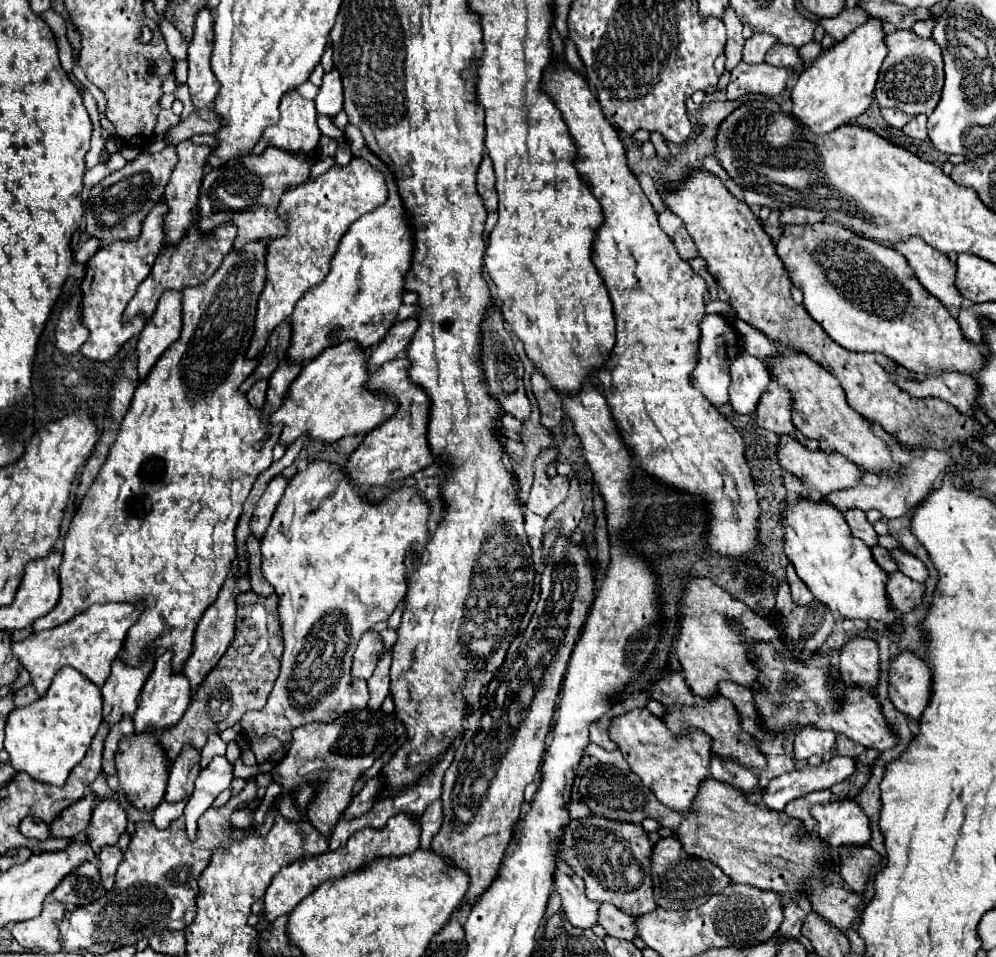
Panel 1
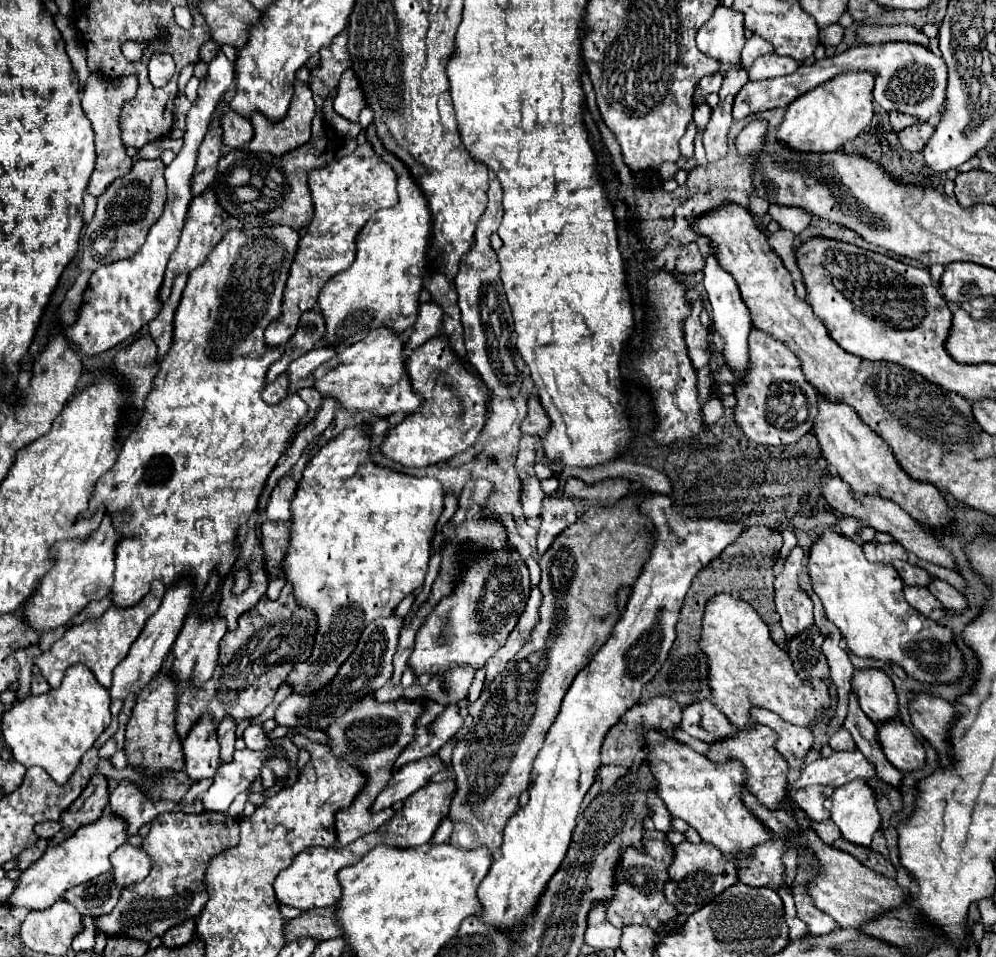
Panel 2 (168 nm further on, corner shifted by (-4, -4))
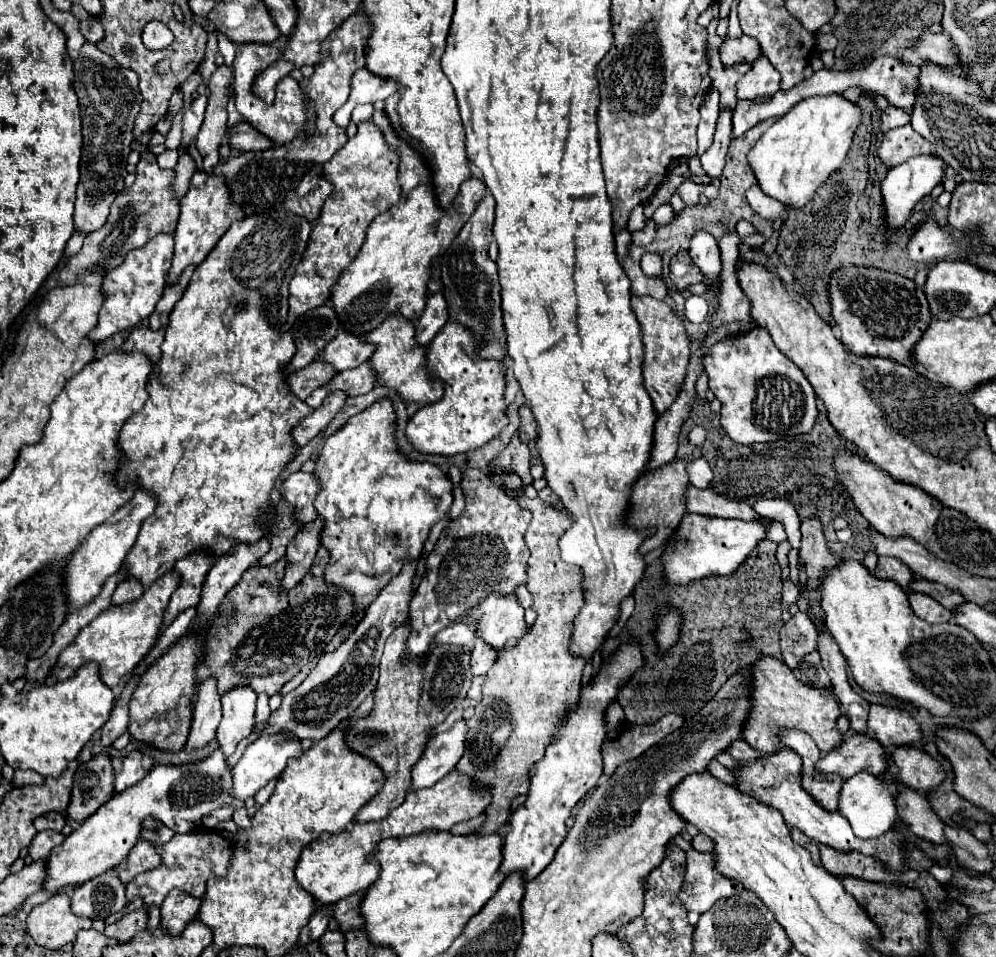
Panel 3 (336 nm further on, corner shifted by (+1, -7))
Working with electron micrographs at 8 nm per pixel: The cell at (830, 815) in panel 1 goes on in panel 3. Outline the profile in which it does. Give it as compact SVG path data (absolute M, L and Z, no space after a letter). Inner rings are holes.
M860 772L844 782L838 812L850 822L850 826L858 838L878 838L880 834L894 828L898 822L898 814L896 814L896 806L894 806L896 796L898 796L896 782L886 782L880 776Z

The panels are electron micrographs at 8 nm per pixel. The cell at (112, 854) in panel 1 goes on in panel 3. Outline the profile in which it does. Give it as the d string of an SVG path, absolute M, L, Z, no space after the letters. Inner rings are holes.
M140 840L134 850L130 852L130 856L126 860L122 860L118 866L116 866L116 874L118 878L126 884L130 882L134 876L142 874L142 872L148 872L148 870L154 870L162 864L160 860L160 854L156 852L156 848L146 842L146 840Z

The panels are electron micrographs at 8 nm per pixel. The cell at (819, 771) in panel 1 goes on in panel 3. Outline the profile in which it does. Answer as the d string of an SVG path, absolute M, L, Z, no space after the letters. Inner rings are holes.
M854 734L842 742L840 748L832 750L818 760L816 770L822 774L840 774L852 778L858 772L882 774L890 766L890 754L874 738L874 734Z

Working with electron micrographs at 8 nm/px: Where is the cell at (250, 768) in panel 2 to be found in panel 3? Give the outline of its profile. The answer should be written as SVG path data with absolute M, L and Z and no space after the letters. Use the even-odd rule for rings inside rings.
M270 734L270 736L260 736L254 744L250 744L240 758L240 762L234 766L234 788L232 796L246 800L254 796L260 788L264 788L270 780L278 780L286 762L300 758L302 748L298 738L290 738L290 734Z

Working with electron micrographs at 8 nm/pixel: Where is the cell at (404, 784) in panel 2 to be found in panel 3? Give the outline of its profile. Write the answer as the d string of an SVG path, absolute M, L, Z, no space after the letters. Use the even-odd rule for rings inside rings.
M462 718L452 730L430 738L422 758L412 768L412 790L428 788L456 768L462 752L466 750L466 734L468 726Z

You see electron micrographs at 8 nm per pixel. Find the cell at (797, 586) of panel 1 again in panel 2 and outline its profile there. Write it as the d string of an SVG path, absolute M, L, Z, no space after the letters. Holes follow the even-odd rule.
M795 547L787 557L783 573L775 579L775 605L781 615L781 625L789 637L795 637L805 627L813 625L813 601L799 587L799 571L805 567L805 551Z

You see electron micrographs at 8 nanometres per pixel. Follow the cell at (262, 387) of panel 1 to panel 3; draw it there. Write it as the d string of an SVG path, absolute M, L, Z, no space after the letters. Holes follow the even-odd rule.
M316 360L314 366L306 366L294 374L288 376L288 386L292 388L292 392L300 398L306 400L316 388L326 386L334 376L338 374L336 368L332 368L328 362Z

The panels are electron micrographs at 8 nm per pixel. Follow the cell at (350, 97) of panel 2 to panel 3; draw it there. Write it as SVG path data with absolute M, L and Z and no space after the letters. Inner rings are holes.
M362 68L354 74L352 78L352 92L348 102L334 114L334 122L342 128L348 126L350 114L358 104L364 102L376 102L376 100L386 100L390 94L394 94L400 86L392 82L392 78L378 78L376 74L370 74L370 70Z

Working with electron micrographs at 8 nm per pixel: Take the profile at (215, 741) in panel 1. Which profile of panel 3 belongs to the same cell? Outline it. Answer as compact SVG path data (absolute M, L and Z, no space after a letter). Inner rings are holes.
M236 686L222 696L224 716L218 726L218 744L226 756L232 756L236 744L250 736L256 718L256 692L248 686Z

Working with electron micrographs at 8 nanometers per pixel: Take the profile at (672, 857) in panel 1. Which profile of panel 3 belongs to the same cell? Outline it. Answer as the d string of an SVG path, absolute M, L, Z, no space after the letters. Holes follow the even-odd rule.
M690 850L686 858L686 880L678 898L688 912L706 912L720 898L736 894L740 884L724 878L714 866L714 854Z

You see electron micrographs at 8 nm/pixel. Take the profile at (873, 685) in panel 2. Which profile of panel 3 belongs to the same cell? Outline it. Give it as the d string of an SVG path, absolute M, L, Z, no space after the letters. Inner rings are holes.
M870 706L870 714L868 714L868 730L872 730L878 738L878 742L884 748L900 748L900 746L912 746L912 744L920 744L922 742L922 730L920 724L910 716L910 712L906 710L892 710L888 706Z

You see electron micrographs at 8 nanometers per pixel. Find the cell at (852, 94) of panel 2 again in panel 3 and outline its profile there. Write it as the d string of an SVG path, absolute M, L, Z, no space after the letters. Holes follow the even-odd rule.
M840 94L812 96L798 102L748 152L748 164L760 190L786 208L806 206L826 178L844 162L860 118L860 108Z

